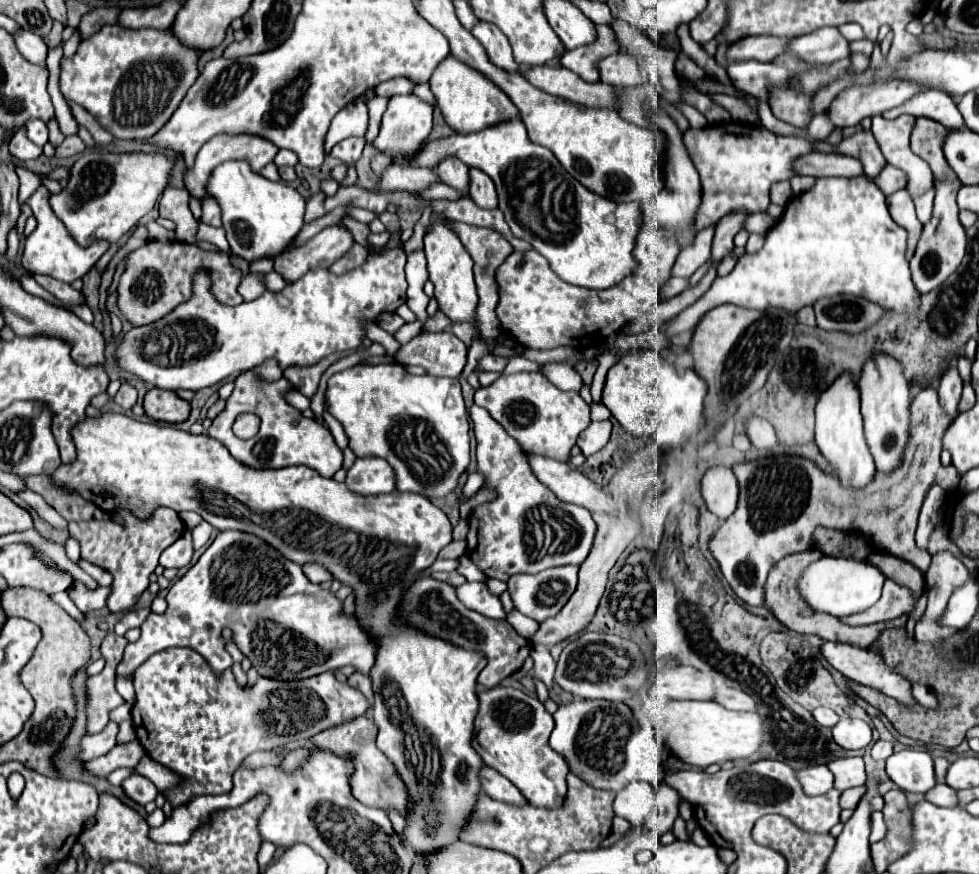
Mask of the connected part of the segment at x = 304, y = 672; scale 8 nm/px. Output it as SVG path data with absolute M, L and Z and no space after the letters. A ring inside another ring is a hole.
M218 533L198 563L172 583L166 601L166 613L150 613L142 623L140 639L128 643L124 659L118 665L118 675L132 675L150 655L168 647L190 647L198 651L206 657L212 671L220 675L232 667L232 657L224 649L226 641L220 635L224 627L234 631L236 645L252 659L252 665L256 665L258 673L264 677L286 681L304 679L334 671L342 665L352 665L358 673L370 677L376 663L378 637L360 623L358 615L346 615L342 601L332 591L310 583L300 565L248 533ZM268 621L282 625L290 633L282 639L268 639L266 633L262 633L262 625ZM258 639L262 643L260 651L256 645ZM272 659L280 665L272 665Z

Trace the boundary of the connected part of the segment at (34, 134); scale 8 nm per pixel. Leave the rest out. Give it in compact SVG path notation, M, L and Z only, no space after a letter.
M30 119L30 121L26 123L26 129L28 129L28 137L30 137L38 147L44 147L44 143L48 141L46 123L40 121L40 119Z

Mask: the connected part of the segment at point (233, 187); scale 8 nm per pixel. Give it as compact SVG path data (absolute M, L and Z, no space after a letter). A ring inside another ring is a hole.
M230 159L218 165L206 183L206 191L220 205L222 227L226 229L230 251L246 261L282 253L304 225L304 197L296 189L280 181L274 183L252 171L248 161Z

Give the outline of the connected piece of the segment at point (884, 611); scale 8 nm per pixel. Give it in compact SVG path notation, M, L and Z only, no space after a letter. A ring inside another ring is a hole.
M886 577L886 583L884 583L884 593L882 593L882 599L870 607L868 611L862 611L862 613L856 613L856 615L848 615L840 621L848 623L848 625L870 625L870 623L880 623L880 621L888 621L888 619L894 619L894 617L900 617L904 613L912 613L916 601L914 597L910 595L910 591L906 587L900 587L897 583L894 583L890 577Z

